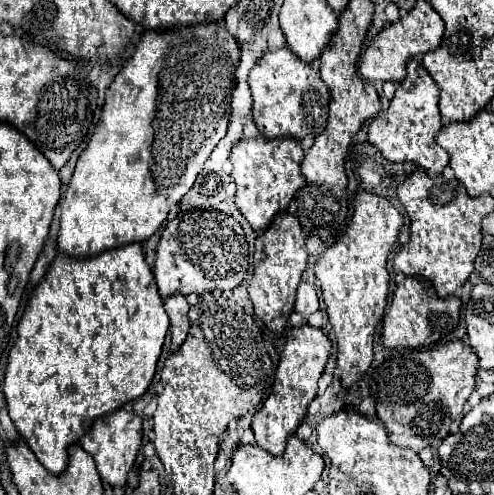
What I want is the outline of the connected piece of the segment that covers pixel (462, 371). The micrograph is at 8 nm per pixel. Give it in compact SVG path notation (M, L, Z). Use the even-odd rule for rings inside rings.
M448 341L448 343L444 343L444 345L438 345L438 347L434 347L434 349L424 349L424 351L422 351L422 349L412 349L412 351L408 351L408 349L386 349L386 347L376 347L376 353L374 353L374 361L372 361L370 391L372 391L372 397L374 397L374 401L376 401L376 415L378 415L378 419L384 423L384 427L386 427L386 431L388 431L388 439L390 439L394 445L414 449L416 453L420 451L420 447L430 447L432 443L440 443L440 441L450 433L452 425L462 417L464 405L466 405L470 393L472 393L474 387L476 387L476 381L474 381L474 379L476 379L476 371L478 371L478 355L474 353L474 349L472 349L470 345L466 345L464 341ZM378 351L386 351L388 355L384 355L384 359L376 363L376 353L378 353Z

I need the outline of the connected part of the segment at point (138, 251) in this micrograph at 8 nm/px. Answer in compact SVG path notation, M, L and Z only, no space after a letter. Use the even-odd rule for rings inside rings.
M140 243L108 249L86 259L60 253L54 257L18 323L18 339L10 349L4 377L4 395L10 417L18 433L48 471L62 473L66 469L68 447L86 433L94 419L144 395L154 377L166 331L168 317L164 303Z

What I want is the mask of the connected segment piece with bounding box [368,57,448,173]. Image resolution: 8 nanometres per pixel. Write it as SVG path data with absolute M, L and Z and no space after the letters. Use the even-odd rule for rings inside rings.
M412 57L406 67L408 75L406 79L396 87L396 95L390 101L390 107L382 113L378 113L370 121L368 129L368 141L380 149L380 153L388 161L412 161L420 165L424 171L430 173L442 173L442 169L448 165L448 153L436 143L438 127L442 127L442 115L438 111L438 95L440 89L434 83L434 79L424 69L422 61L418 57Z

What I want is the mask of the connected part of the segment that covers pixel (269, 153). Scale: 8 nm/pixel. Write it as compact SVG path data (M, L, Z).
M260 135L254 139L240 139L232 147L230 161L232 177L236 183L236 207L252 225L252 229L266 229L274 215L288 207L296 189L304 185L300 175L302 157L304 151L300 147L300 141L294 137L266 139Z

